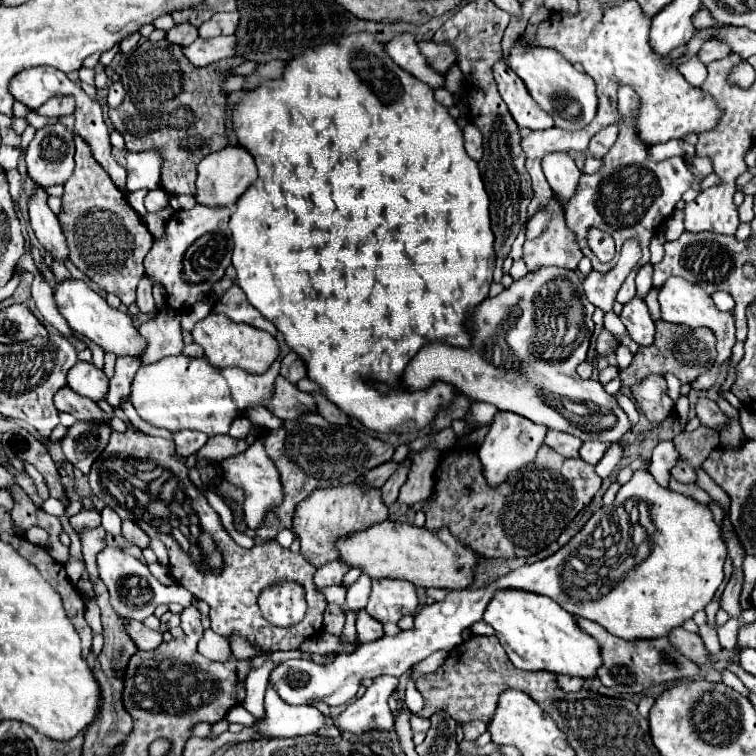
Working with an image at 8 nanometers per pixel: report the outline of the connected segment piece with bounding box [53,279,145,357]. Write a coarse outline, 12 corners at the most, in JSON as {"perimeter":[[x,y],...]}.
{"perimeter":[[81,279],[55,281],[69,327],[115,355],[141,355],[145,339]]}

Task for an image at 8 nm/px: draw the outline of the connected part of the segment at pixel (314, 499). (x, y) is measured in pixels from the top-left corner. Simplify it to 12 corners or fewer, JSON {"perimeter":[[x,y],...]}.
{"perimeter":[[365,479],[311,491],[293,515],[301,553],[321,567],[333,541],[389,517]]}

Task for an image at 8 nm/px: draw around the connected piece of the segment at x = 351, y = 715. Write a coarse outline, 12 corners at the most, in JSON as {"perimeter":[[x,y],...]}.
{"perimeter":[[381,675],[365,695],[333,725],[361,739],[373,731],[391,731],[387,705],[399,679]]}

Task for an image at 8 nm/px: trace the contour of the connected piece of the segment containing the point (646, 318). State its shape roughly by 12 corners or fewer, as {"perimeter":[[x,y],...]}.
{"perimeter":[[635,295],[621,321],[639,345],[653,343],[649,307]]}

